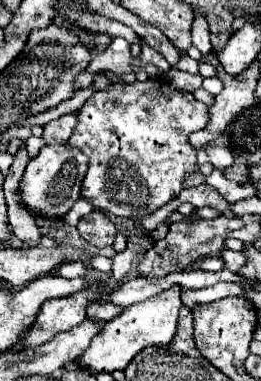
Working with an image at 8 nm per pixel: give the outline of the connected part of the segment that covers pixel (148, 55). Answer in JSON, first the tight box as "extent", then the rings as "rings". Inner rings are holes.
{"extent":[137,40,170,73],"rings":[[[143,40],[140,44],[141,54],[137,58],[139,61],[151,62],[157,68],[159,73],[166,73],[170,68],[170,64],[160,55],[156,50],[152,49],[148,44]]]}

